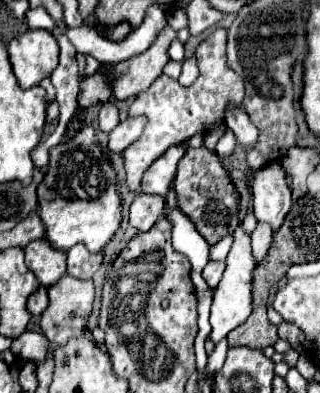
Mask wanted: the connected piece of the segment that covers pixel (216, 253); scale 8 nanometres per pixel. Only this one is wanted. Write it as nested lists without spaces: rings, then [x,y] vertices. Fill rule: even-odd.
[[[225,236],[217,244],[209,246],[209,260],[225,260],[229,254],[229,248],[233,244],[233,236]]]

